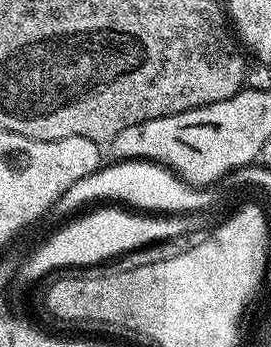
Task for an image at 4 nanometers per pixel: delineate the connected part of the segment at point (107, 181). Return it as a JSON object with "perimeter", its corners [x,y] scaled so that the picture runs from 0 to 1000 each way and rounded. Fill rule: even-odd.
{"perimeter":[[[424,464],[424,473],[376,478],[288,519],[225,562],[199,599],[199,617],[247,620],[299,591],[351,573],[410,573],[417,585],[476,594],[506,608],[546,608],[587,620],[679,617],[708,605],[708,536],[609,476],[565,464]]]}

